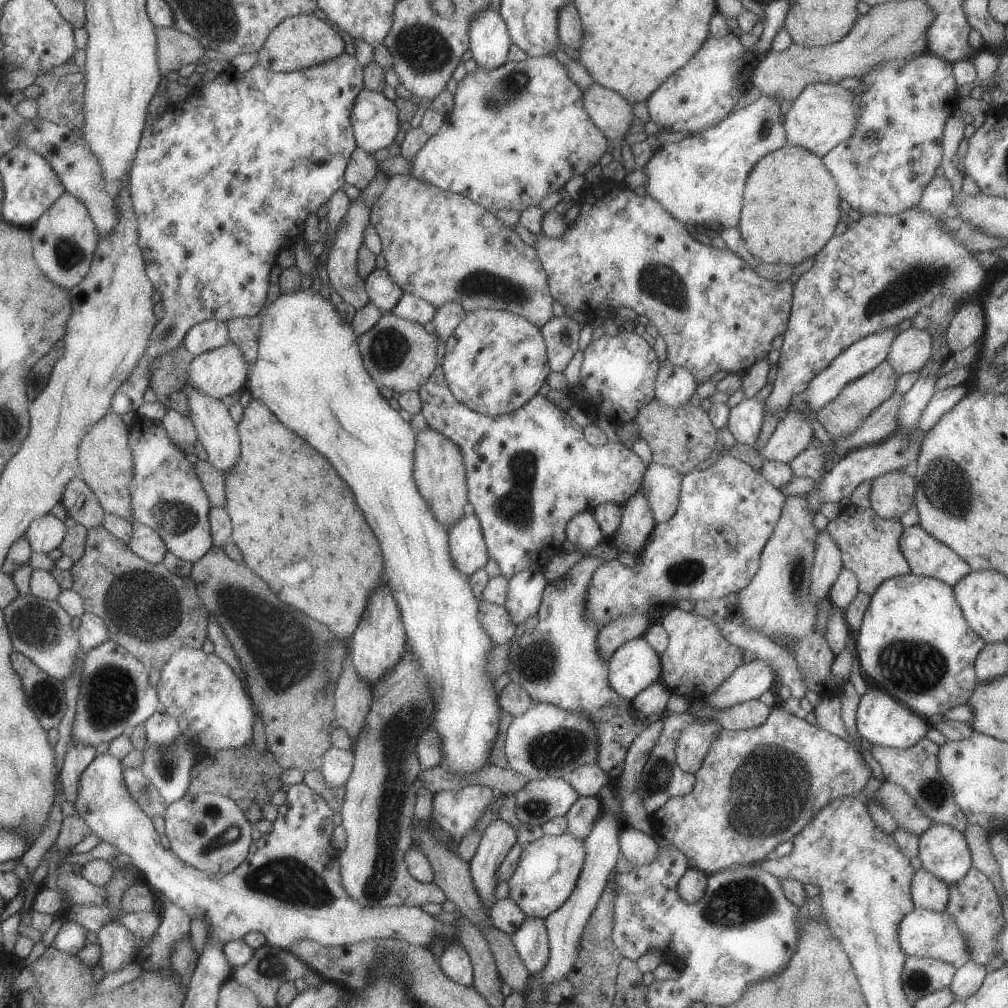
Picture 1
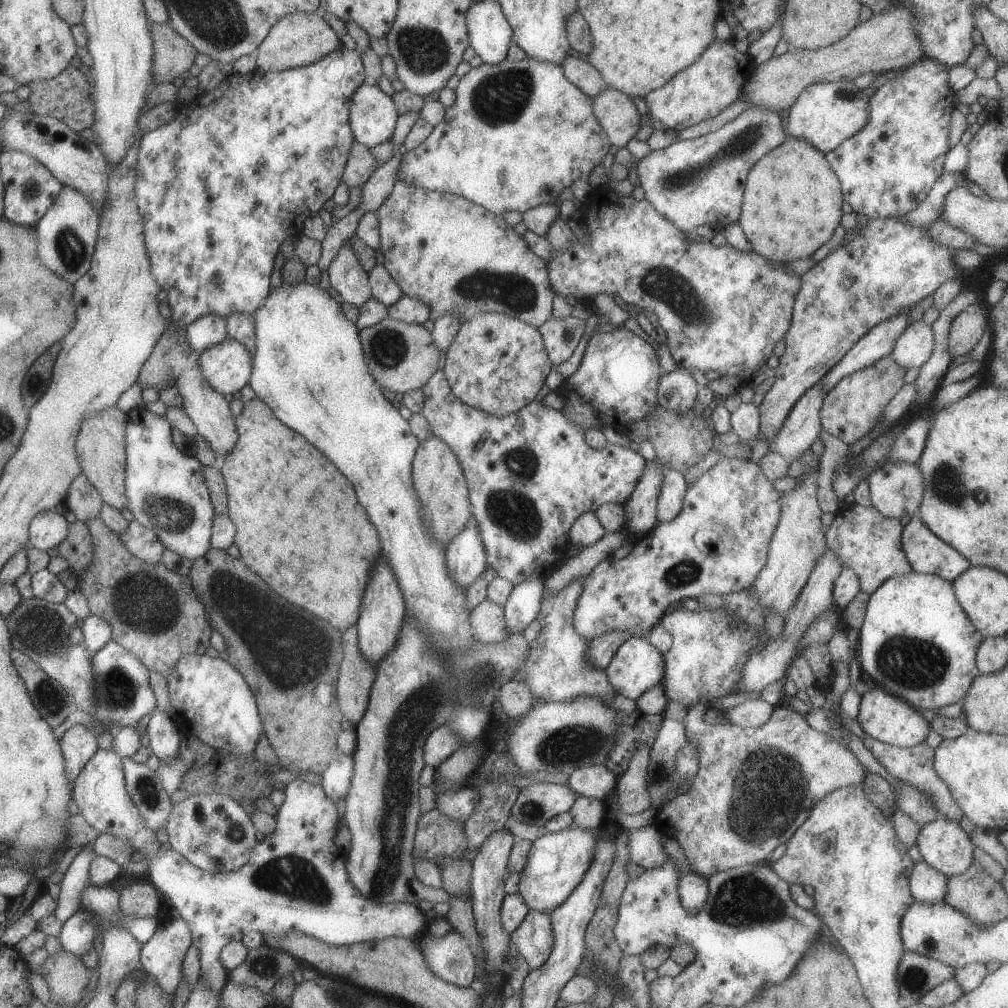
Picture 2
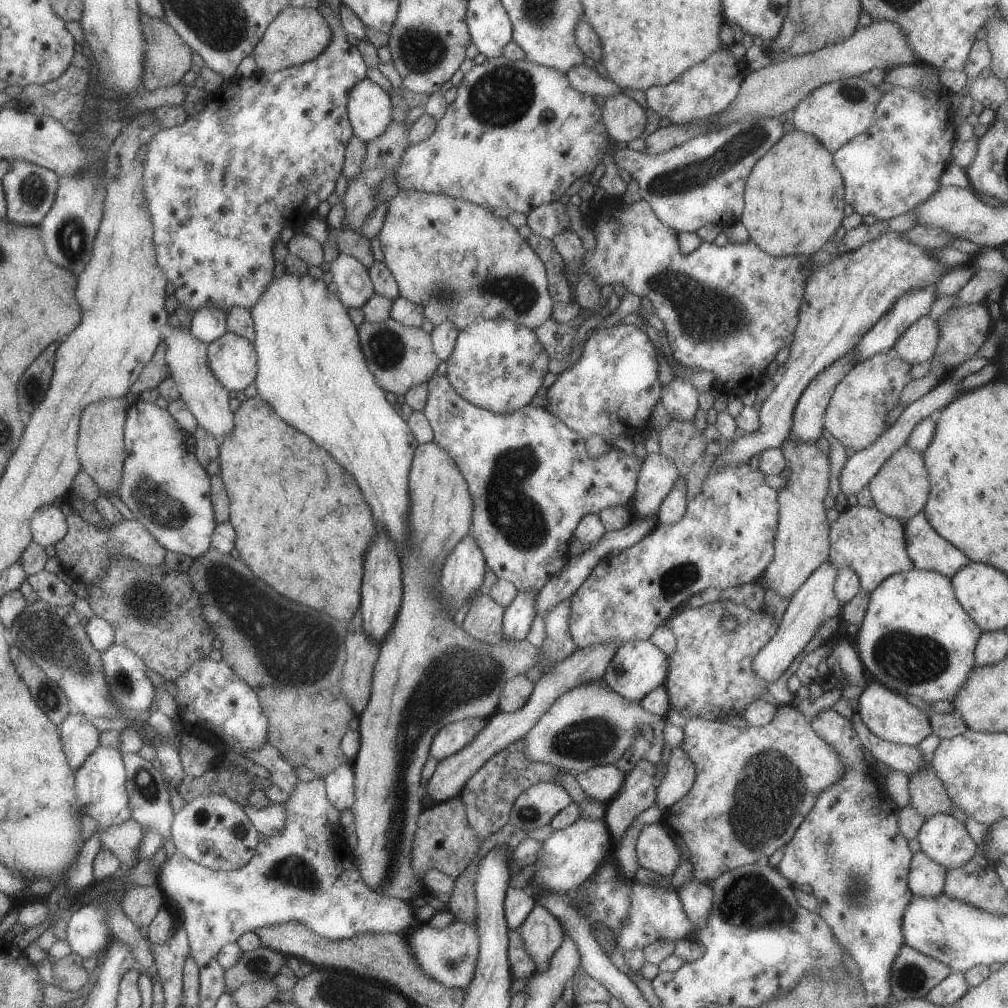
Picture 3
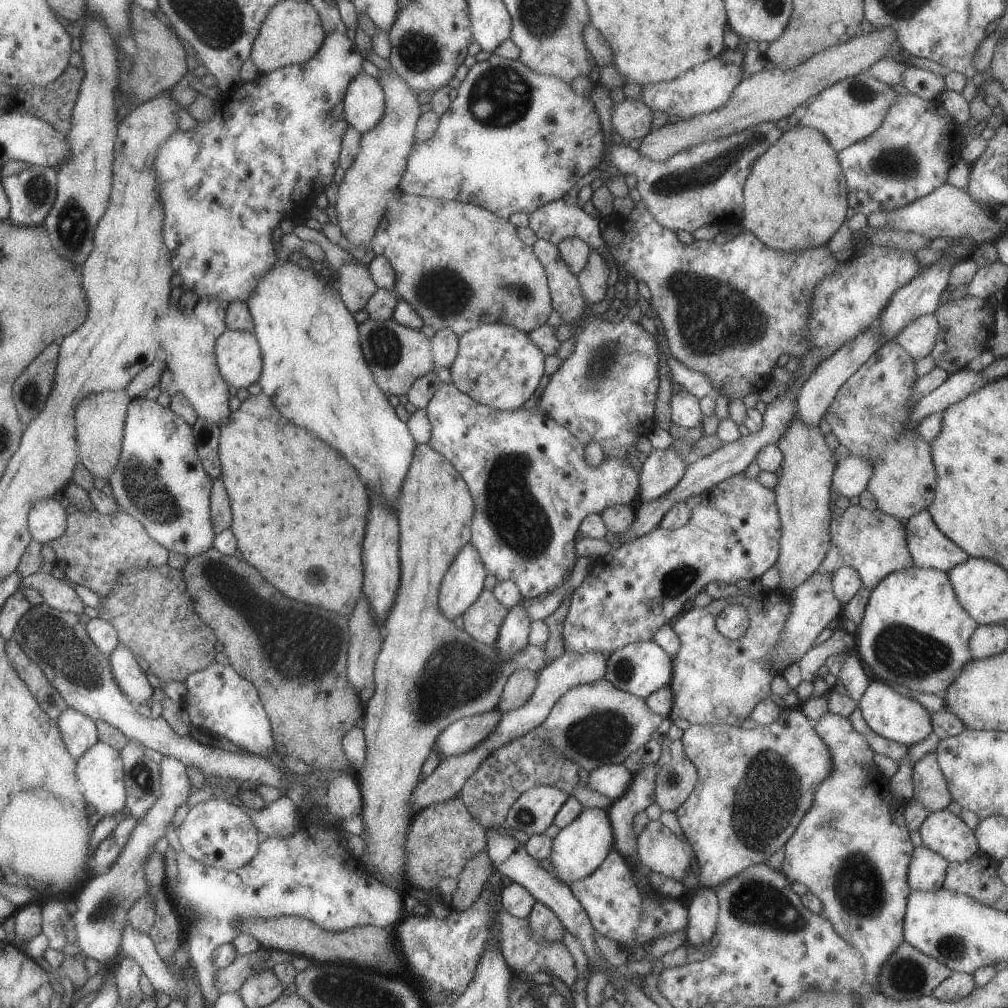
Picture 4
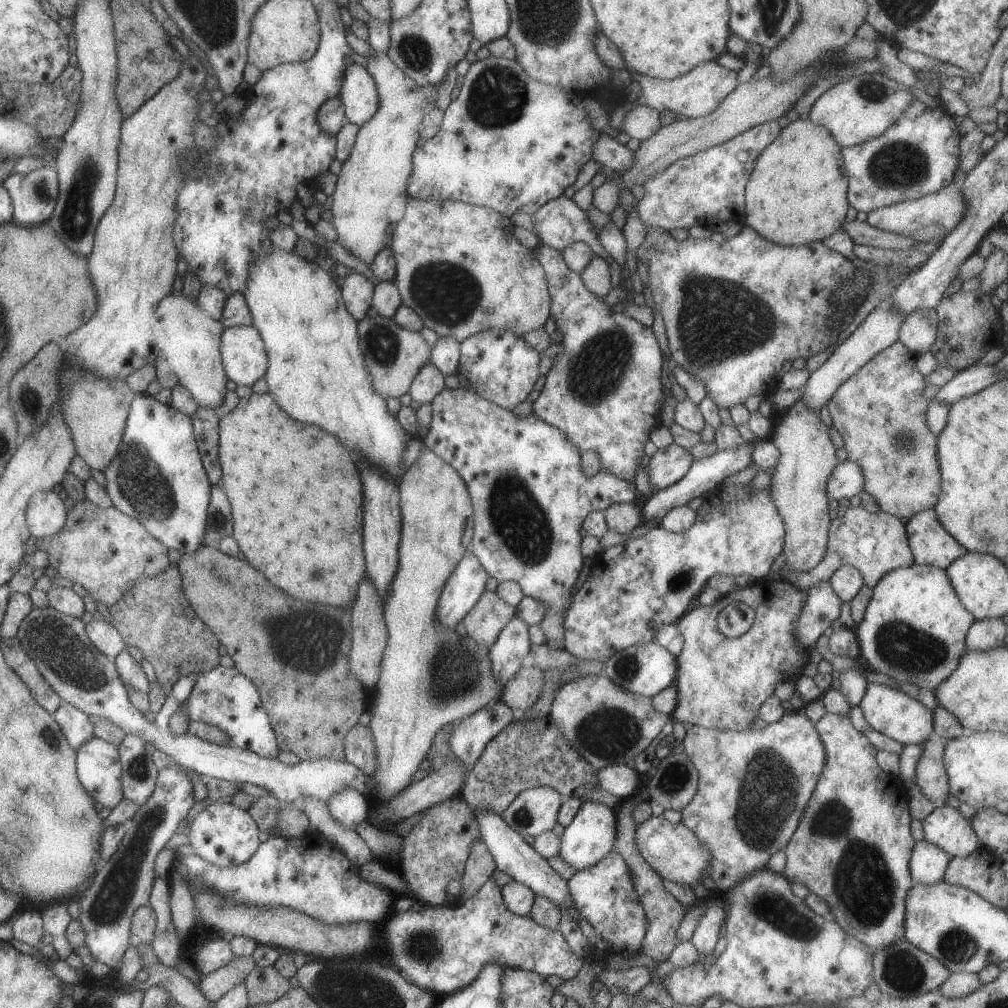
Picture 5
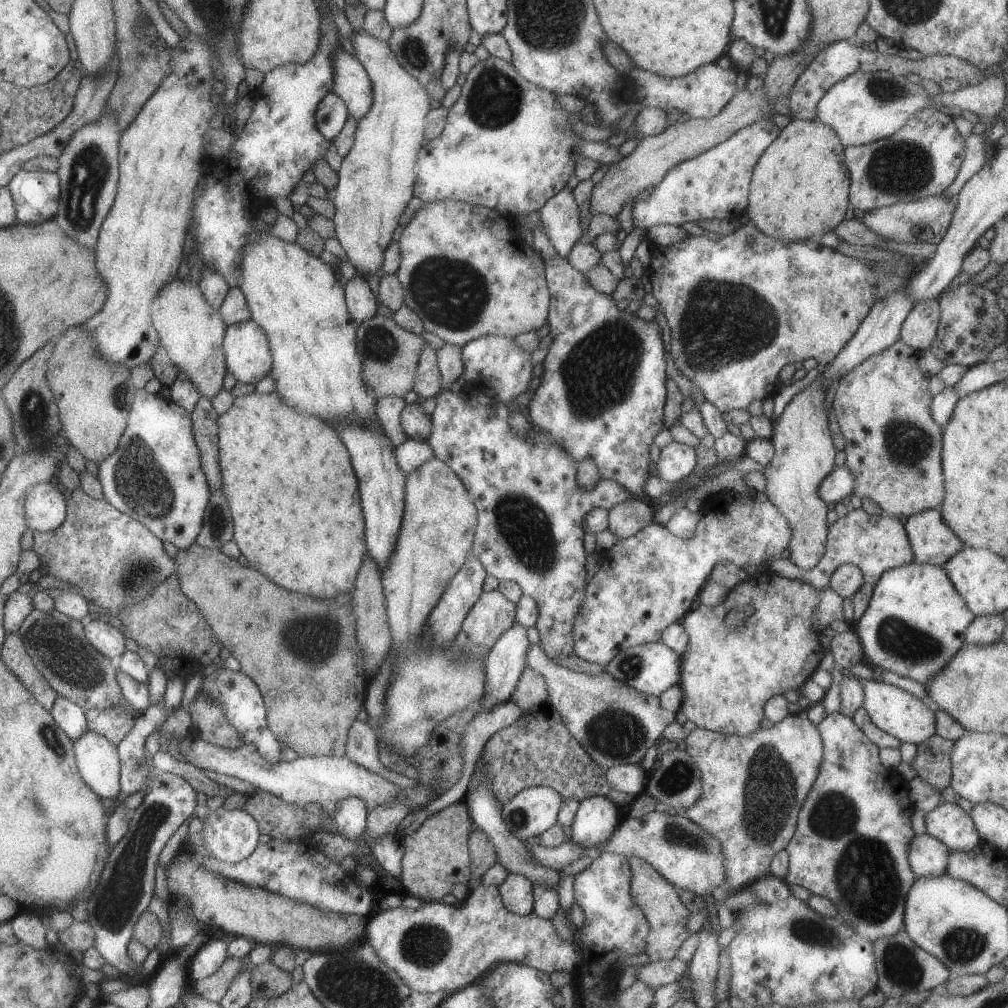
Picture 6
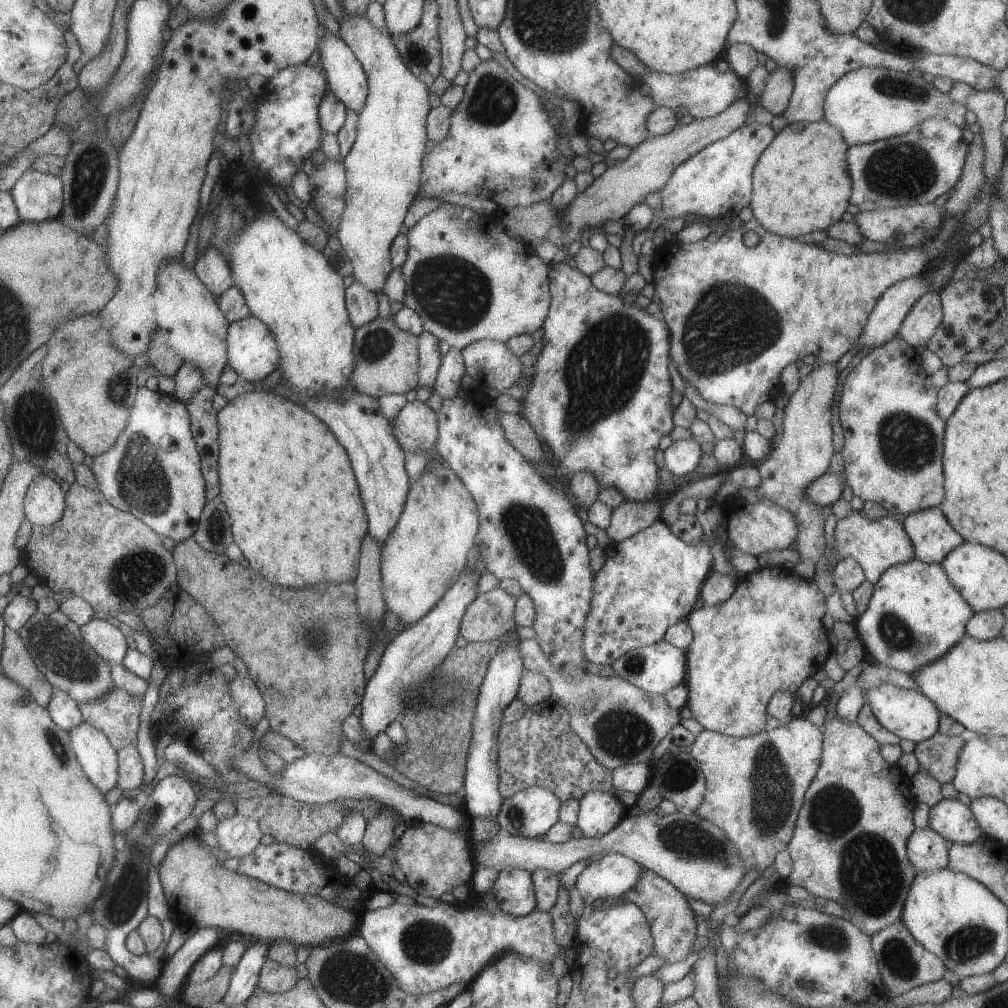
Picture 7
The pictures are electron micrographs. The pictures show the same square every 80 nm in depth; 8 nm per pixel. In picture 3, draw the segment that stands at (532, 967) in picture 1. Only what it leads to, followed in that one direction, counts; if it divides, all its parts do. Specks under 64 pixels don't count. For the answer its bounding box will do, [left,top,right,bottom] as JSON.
[519,903,564,972]

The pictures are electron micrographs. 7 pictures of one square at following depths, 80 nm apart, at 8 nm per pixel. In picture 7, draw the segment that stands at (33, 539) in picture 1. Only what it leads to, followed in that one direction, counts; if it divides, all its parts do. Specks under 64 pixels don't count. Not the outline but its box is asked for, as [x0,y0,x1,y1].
[23,472,65,526]

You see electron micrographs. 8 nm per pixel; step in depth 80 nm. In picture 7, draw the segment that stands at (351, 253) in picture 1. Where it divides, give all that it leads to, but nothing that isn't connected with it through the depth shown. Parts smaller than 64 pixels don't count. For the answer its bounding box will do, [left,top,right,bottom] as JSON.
[344,281,377,329]

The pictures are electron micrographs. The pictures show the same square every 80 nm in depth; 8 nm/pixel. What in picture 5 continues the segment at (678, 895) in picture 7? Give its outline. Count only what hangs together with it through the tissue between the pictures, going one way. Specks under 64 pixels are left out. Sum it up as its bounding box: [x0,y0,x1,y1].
[614,786,686,963]

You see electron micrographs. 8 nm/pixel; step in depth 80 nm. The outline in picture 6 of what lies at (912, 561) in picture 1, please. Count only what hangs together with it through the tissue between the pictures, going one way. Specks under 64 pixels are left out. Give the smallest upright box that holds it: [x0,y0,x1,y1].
[904,509,965,567]

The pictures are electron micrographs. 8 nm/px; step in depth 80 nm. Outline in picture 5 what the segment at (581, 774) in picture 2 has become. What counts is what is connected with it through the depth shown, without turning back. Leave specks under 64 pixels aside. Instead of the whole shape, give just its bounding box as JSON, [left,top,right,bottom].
[598,765,639,800]

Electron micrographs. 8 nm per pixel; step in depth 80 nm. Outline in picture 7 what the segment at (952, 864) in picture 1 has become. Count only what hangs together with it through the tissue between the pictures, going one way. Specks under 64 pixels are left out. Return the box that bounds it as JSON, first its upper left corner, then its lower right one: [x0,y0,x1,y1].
[928,798,982,844]

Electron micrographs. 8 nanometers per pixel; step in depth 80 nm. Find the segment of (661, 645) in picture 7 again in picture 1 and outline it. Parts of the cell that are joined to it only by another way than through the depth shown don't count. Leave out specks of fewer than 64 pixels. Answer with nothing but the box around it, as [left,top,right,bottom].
[608,637,659,700]

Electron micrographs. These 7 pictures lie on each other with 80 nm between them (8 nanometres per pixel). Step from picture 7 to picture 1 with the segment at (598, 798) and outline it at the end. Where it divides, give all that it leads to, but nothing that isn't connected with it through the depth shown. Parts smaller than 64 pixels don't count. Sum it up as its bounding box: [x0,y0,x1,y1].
[509,832,585,919]

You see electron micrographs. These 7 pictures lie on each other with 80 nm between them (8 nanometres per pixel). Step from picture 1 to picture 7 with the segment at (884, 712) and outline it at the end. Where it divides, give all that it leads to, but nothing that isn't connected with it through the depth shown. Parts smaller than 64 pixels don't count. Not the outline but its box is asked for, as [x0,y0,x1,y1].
[864,684,940,743]

